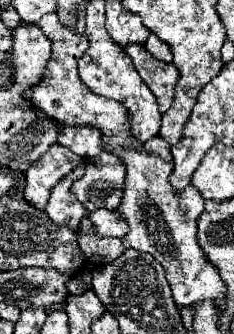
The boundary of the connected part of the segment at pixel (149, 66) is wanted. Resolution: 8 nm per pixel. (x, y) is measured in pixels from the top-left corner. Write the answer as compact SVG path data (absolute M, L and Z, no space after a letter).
M130 45L126 47L126 53L132 57L132 63L136 71L140 73L142 81L154 93L160 113L166 113L174 99L174 85L178 81L178 69L172 63L164 63L152 57L144 45Z

